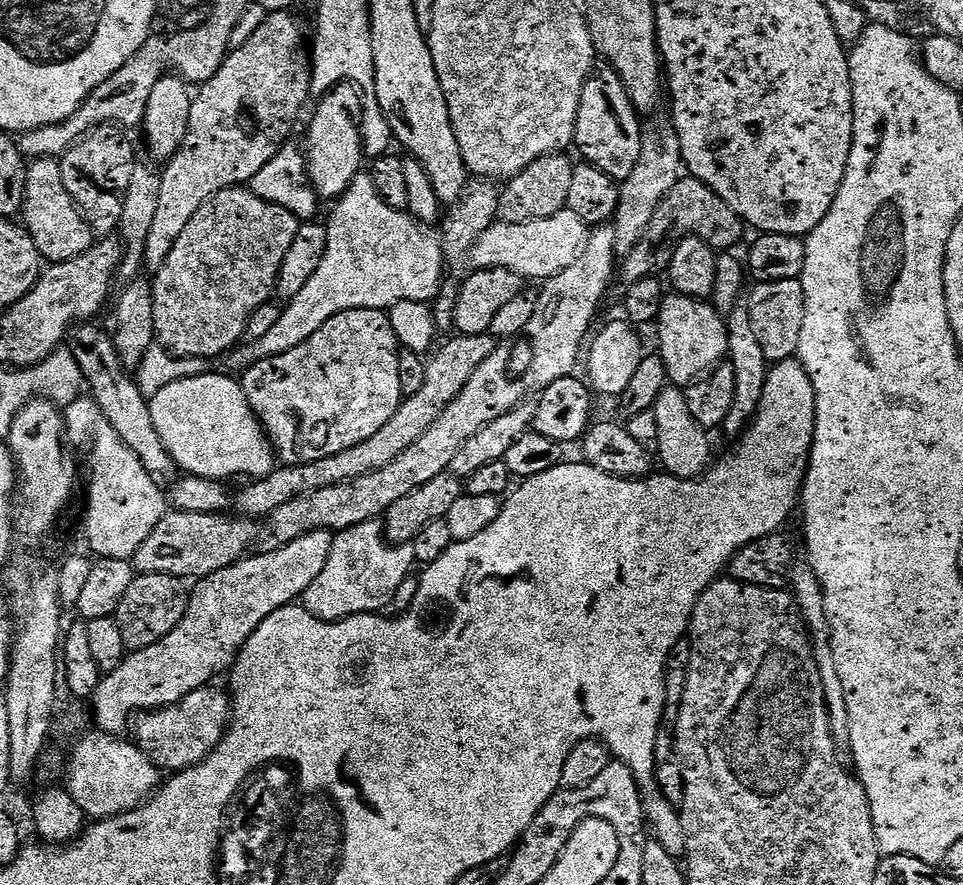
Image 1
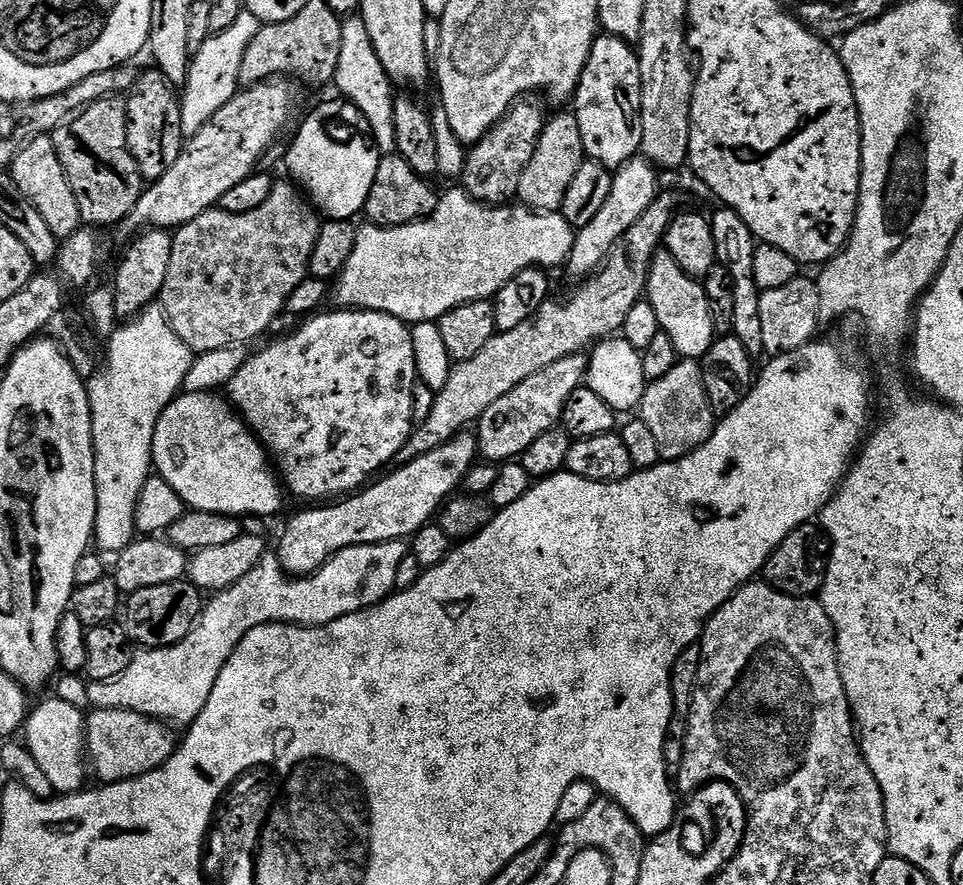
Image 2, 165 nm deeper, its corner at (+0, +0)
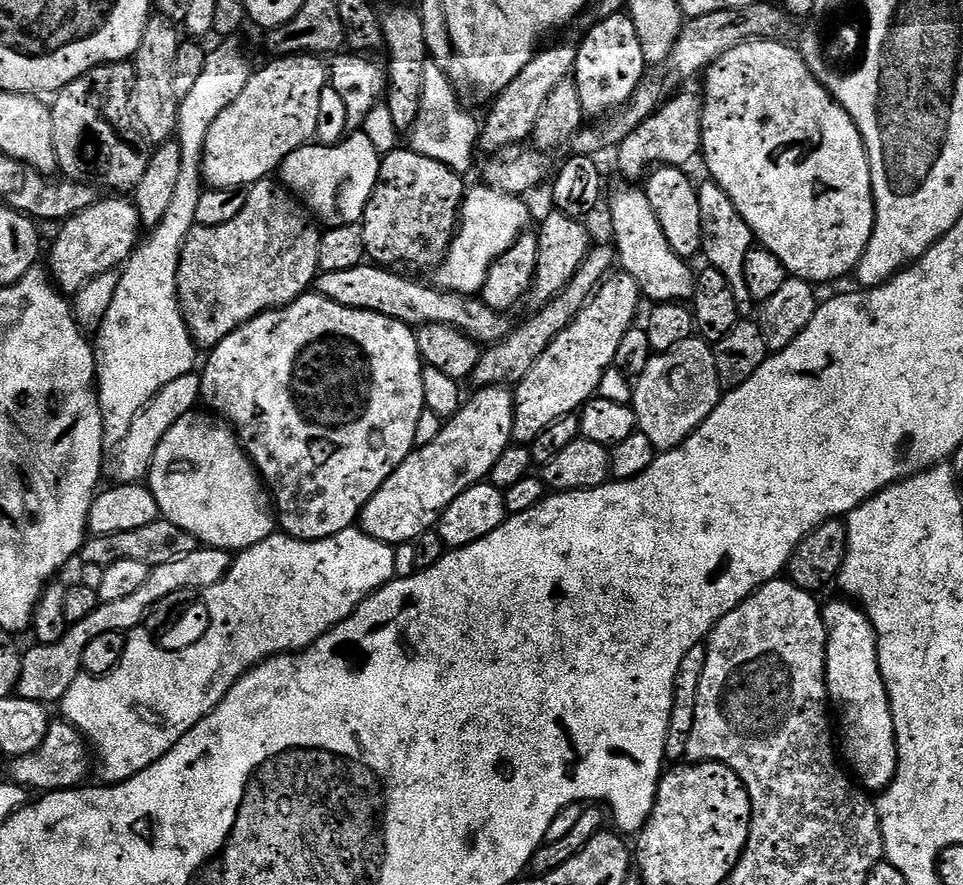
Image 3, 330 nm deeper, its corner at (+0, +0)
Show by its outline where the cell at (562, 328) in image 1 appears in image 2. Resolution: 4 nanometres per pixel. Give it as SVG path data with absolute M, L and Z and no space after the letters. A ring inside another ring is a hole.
M642 156L626 161L613 173L610 195L606 198L605 205L593 221L576 232L575 246L571 248L571 254L566 261L566 269L578 277L578 280L593 275L599 269L610 250L623 239L626 230L634 226L634 222L656 201L660 193L656 175L657 169Z

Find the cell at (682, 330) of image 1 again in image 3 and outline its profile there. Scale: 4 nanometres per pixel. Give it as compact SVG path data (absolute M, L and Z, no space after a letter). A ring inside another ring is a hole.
M624 186L621 192L612 196L608 204L608 216L612 219L612 236L618 253L618 264L634 282L638 282L641 293L656 304L675 304L691 301L696 292L697 273L692 264L684 260L666 242L662 226L658 226L658 214L650 206L650 198L636 186ZM636 187L636 188L632 188Z

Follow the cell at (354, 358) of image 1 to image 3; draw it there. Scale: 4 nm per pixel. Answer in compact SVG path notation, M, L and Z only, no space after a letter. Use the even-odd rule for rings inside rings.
M305 294L283 308L255 316L249 324L234 330L234 334L222 338L222 342L218 342L207 356L204 372L199 373L200 399L205 405L209 404L207 407L217 417L223 418L231 425L244 448L244 453L256 465L256 470L270 493L270 500L278 517L278 528L283 535L299 540L321 540L353 527L359 521L360 512L366 506L366 502L374 498L382 482L386 482L386 478L390 478L390 474L394 474L394 470L398 470L398 466L402 466L404 459L416 448L414 432L417 429L418 418L426 409L423 398L425 365L420 358L416 332L409 325L394 318L386 318L377 312L338 306L338 302L330 302L315 294Z

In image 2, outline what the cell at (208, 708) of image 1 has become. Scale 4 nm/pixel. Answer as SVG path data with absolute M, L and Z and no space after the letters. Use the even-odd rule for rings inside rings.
M92 708L87 713L84 722L84 746L91 775L93 772L100 779L97 781L101 785L106 785L117 784L123 780L132 780L135 776L142 774L150 774L154 769L164 765L176 753L178 736L175 736L171 730L173 731L167 723L132 712L129 708Z

